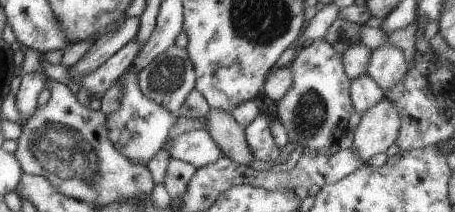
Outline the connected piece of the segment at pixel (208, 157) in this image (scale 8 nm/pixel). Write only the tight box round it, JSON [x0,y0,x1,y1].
[168,129,224,168]

